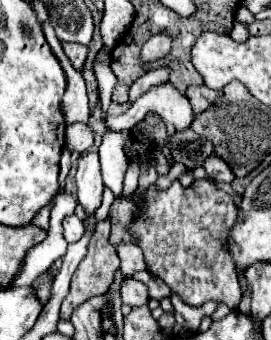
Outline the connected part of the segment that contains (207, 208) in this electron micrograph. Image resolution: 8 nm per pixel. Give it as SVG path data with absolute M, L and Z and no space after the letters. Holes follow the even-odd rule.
M175 180L165 191L158 191L154 186L150 186L146 190L146 204L142 204L140 210L136 204L132 204L132 200L126 200L126 198L114 200L114 206L110 210L110 220L112 220L110 242L116 246L120 242L132 242L132 236L140 238L138 246L144 252L148 272L162 278L170 286L170 290L182 298L182 302L190 306L202 306L204 302L214 300L214 302L226 304L232 310L238 308L242 290L236 278L232 258L228 256L228 250L224 246L228 232L236 220L236 204L226 192L218 190L214 184L206 180L196 180L190 188L182 188L180 182ZM128 222L130 222L130 234L126 234L124 230Z

